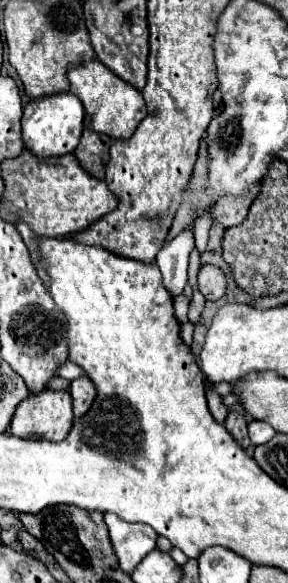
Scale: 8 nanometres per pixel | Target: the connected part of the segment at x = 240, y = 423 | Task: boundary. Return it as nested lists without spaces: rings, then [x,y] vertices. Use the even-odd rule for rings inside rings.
[[[230,411],[228,413],[228,417],[226,417],[226,421],[224,421],[224,427],[228,429],[228,433],[234,437],[234,441],[236,443],[240,443],[240,447],[244,447],[244,449],[248,449],[252,443],[250,443],[250,439],[248,439],[248,429],[246,429],[246,419],[244,419],[244,415],[240,415],[240,413],[234,413],[234,411]]]

